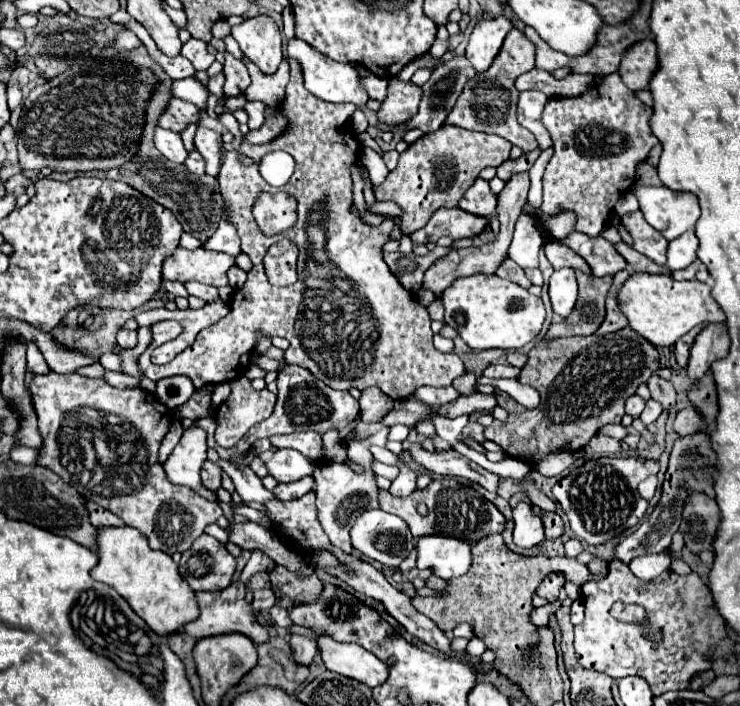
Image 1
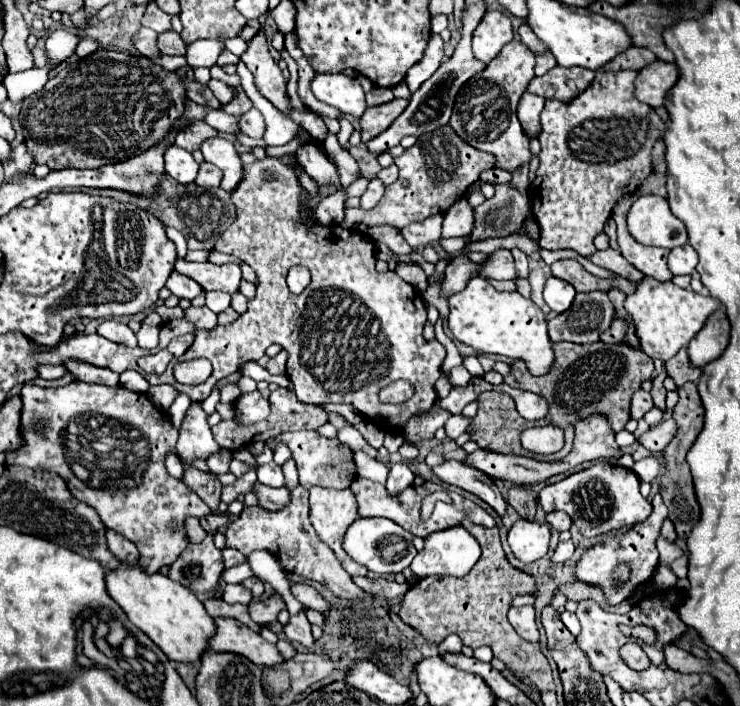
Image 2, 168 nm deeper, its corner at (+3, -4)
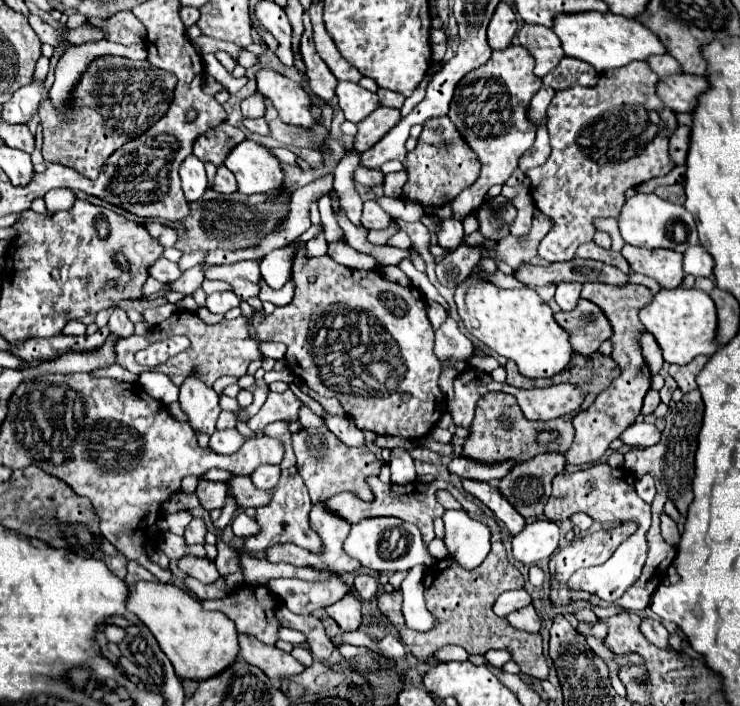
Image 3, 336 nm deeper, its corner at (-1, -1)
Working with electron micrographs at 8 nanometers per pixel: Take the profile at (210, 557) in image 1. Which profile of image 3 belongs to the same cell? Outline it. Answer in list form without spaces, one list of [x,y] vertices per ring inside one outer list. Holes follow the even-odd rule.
[[[182,557],[182,559],[178,561],[178,567],[180,567],[186,575],[190,575],[190,577],[202,581],[202,583],[214,583],[214,581],[220,577],[220,575],[218,575],[218,569],[216,569],[216,565],[214,565],[214,561],[210,561],[210,559]]]

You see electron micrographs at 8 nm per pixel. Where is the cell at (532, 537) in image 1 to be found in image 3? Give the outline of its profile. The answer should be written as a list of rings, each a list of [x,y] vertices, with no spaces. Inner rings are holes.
[[[532,521],[512,539],[512,555],[524,565],[534,565],[554,553],[560,541],[558,525],[552,521]]]

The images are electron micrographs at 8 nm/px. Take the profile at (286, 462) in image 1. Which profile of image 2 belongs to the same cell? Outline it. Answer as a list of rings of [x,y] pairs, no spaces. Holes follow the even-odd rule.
[[[274,462],[264,464],[264,466],[258,466],[256,474],[258,474],[258,482],[260,482],[260,484],[272,486],[272,488],[280,488],[280,486],[284,486],[282,470],[280,470],[280,466],[274,464]]]

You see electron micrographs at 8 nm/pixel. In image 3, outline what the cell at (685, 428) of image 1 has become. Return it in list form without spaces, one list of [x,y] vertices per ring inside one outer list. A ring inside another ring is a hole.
[[[634,423],[620,435],[620,439],[628,447],[650,447],[660,441],[660,431],[650,423]]]

